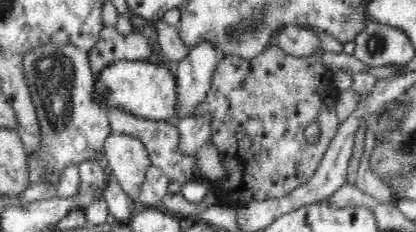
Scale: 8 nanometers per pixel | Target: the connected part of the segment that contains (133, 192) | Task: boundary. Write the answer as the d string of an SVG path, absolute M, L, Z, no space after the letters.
M115 135L105 139L108 171L117 179L123 193L139 205L147 169L152 165L143 143L131 136Z

